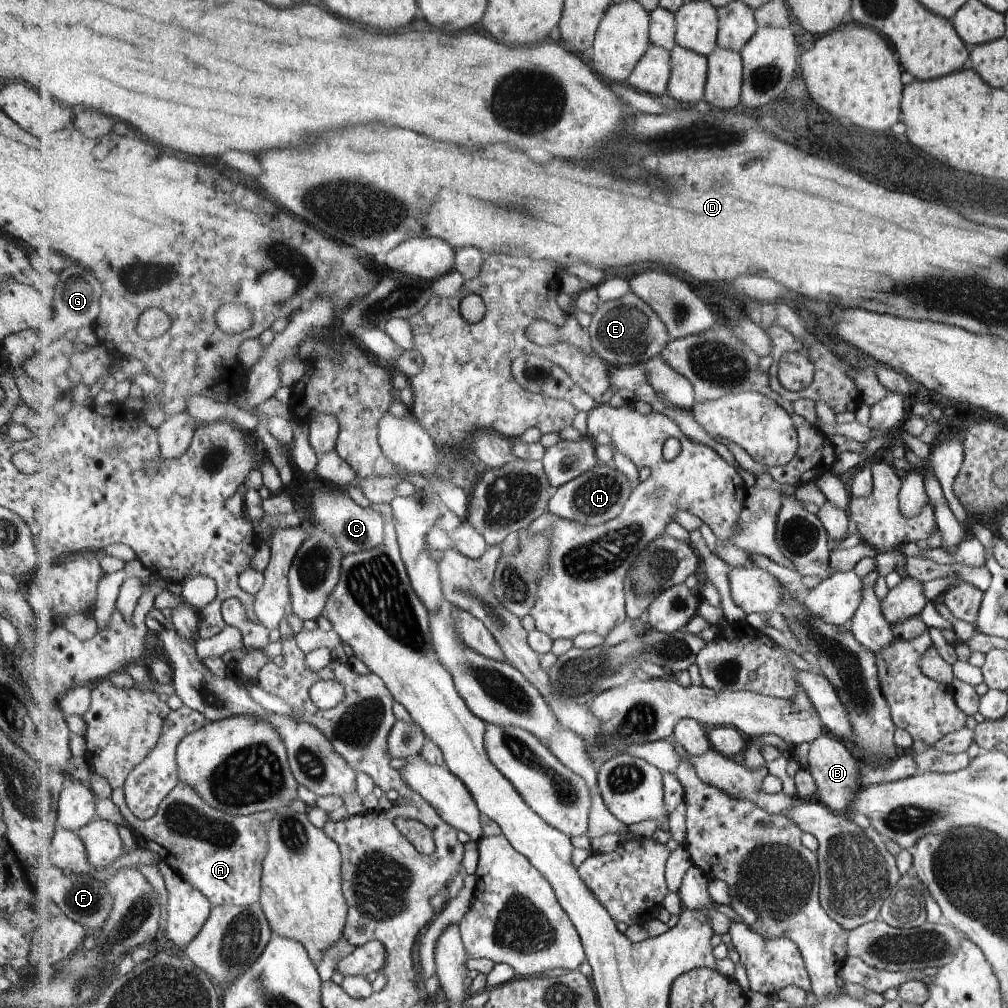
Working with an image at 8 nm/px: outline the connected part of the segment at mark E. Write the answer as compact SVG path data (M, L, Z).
M632 291L615 300L601 304L599 311L592 316L592 324L587 329L591 336L595 352L609 365L610 368L629 365L631 356L634 364L659 355L672 340L667 326L643 298Z

